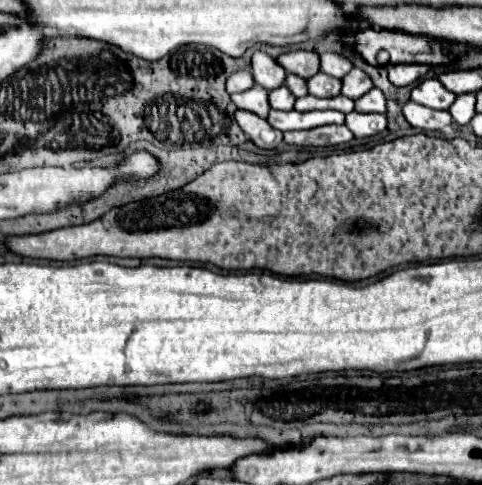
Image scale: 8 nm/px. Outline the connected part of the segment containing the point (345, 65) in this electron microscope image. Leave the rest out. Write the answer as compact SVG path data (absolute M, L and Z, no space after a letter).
M328 52L328 54L320 56L320 70L334 78L344 78L352 68L354 68L354 64L350 62L350 58L346 58L342 54Z

